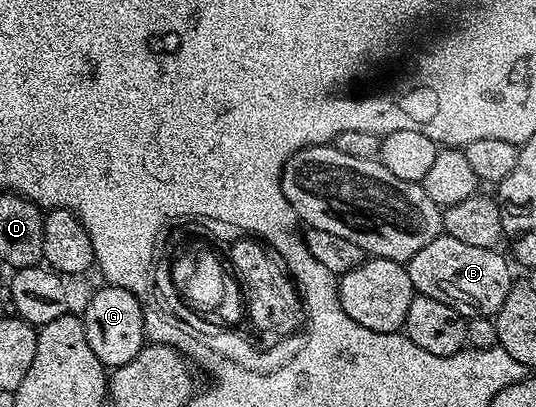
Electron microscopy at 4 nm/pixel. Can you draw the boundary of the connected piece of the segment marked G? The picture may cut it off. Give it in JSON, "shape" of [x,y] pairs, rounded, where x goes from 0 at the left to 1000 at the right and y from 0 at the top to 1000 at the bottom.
{"shape":[[[190,700],[190,708],[162,740],[160,767],[151,767],[149,781],[157,799],[157,818],[164,828],[164,848],[172,848],[172,867],[179,867],[183,885],[200,907],[211,907],[246,887],[246,877],[261,870],[269,845],[274,840],[272,791],[265,776],[269,744],[267,737],[261,740],[257,732],[259,727],[252,717],[229,705]]]}

